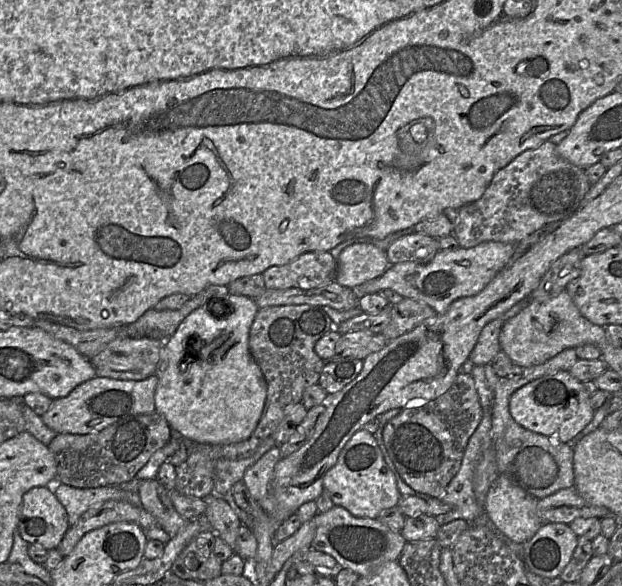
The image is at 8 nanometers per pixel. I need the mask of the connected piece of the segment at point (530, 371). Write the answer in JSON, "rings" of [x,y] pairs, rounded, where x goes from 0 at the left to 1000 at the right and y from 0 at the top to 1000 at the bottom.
{"rings":[[[913,594],[865,623],[836,626],[825,621],[820,638],[805,645],[804,655],[793,667],[789,749],[797,770],[802,807],[825,828],[865,852],[887,845],[899,836],[923,831],[921,763],[920,758],[908,758],[899,751],[884,751],[830,722],[818,703],[818,683],[831,664],[860,647],[900,631],[913,633],[928,613],[924,594]]]}

